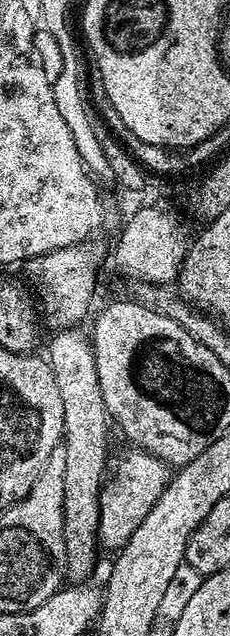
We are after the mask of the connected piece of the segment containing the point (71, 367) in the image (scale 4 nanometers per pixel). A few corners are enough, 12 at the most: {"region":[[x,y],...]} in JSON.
{"region":[[58,330],[68,581],[99,551],[111,419],[88,337]]}

